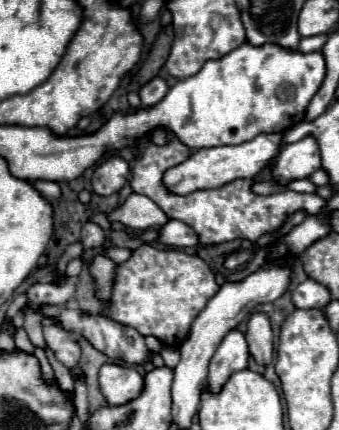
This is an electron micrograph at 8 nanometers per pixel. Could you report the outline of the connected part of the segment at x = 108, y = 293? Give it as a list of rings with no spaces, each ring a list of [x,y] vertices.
[[[96,255],[90,263],[90,273],[96,277],[98,295],[102,299],[110,299],[112,297],[112,281],[114,281],[114,273],[116,273],[116,263],[112,263],[104,255]]]

